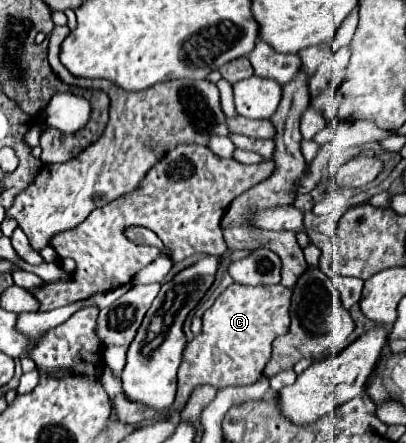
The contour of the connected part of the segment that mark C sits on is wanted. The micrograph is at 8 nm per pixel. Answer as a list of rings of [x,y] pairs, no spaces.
[[[231,284],[215,304],[203,316],[203,332],[195,336],[183,354],[183,364],[179,368],[179,390],[177,400],[167,410],[147,410],[147,406],[139,406],[139,402],[131,402],[123,392],[111,398],[117,418],[125,424],[135,424],[143,420],[173,416],[181,412],[187,404],[189,396],[197,386],[209,384],[217,390],[227,386],[247,386],[259,380],[265,364],[271,358],[271,342],[287,334],[289,330],[289,306],[291,306],[291,290],[275,284],[275,286],[235,286]]]

